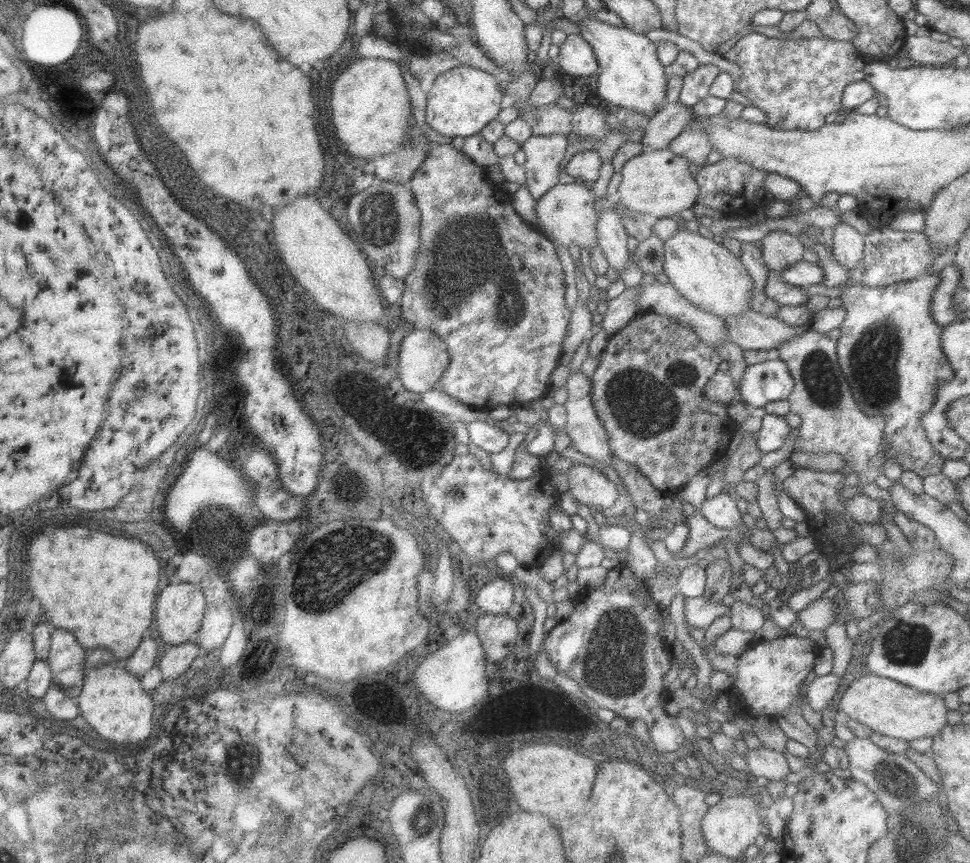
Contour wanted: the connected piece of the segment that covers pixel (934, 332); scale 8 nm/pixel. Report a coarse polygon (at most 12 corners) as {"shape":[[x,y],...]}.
{"shape":[[831,249],[842,290],[837,362],[889,464],[922,478],[945,459],[919,424],[954,370],[932,320],[940,274],[848,283]]}

